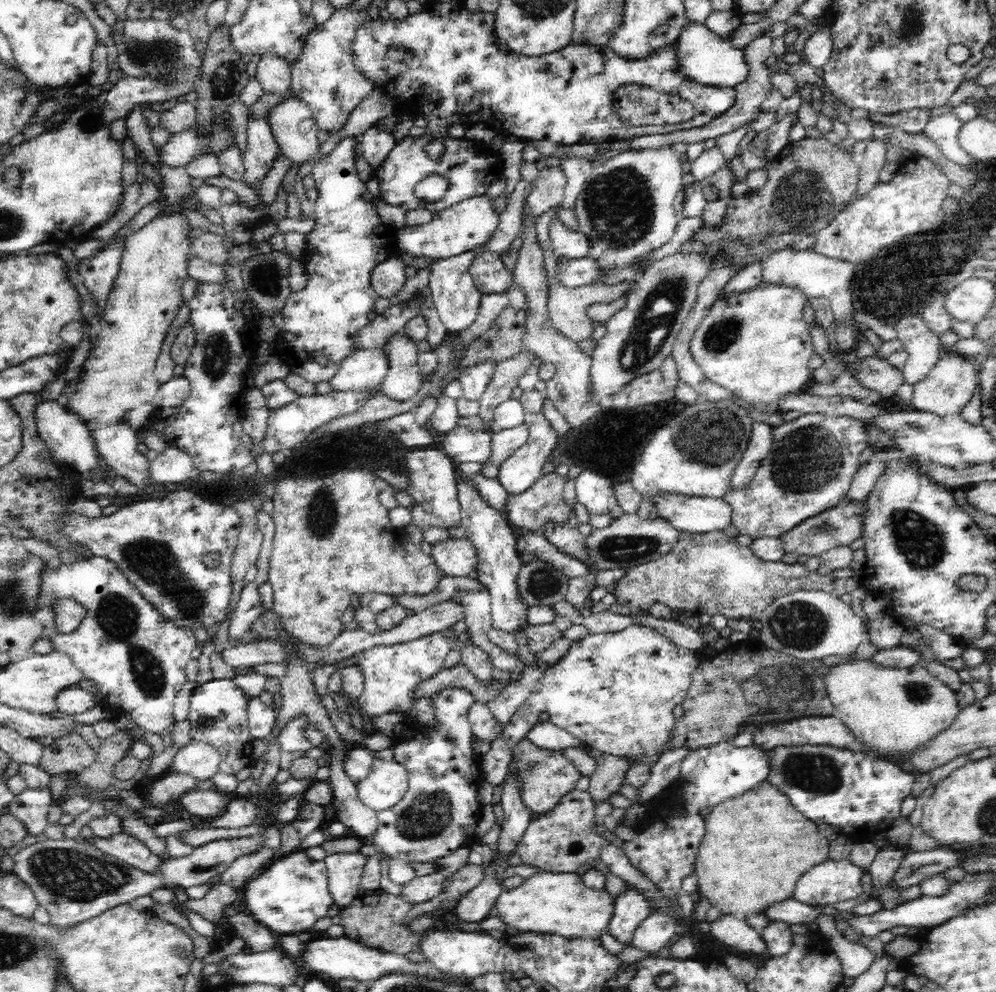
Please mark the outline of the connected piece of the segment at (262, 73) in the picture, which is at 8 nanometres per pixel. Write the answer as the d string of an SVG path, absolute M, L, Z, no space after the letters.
M266 52L260 56L256 78L268 94L286 94L291 92L290 64L277 54Z

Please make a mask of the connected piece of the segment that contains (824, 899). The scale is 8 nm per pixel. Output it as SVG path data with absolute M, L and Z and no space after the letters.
M826 859L804 873L793 897L799 903L816 907L852 901L863 892L860 879L866 871L849 859Z

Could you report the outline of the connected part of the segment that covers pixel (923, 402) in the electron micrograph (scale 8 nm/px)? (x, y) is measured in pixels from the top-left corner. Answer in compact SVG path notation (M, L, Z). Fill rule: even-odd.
M946 349L939 354L939 361L921 380L913 384L911 399L908 401L916 410L930 412L939 417L958 416L968 404L979 377L974 372L974 359Z

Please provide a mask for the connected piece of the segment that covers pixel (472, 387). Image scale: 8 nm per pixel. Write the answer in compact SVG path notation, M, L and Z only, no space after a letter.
M484 360L484 362L472 364L466 370L462 370L459 378L463 392L462 397L466 400L478 401L485 393L497 364L498 362L493 360Z

